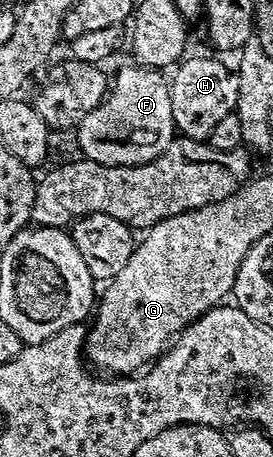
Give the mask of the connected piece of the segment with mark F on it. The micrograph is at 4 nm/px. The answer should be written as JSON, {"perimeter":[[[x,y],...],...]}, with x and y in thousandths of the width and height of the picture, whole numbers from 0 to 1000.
{"perimeter":[[[476,140],[418,164],[381,219],[286,274],[289,326],[304,333],[293,337],[322,352],[374,361],[527,361],[575,348],[648,298],[615,171],[579,151]]]}

